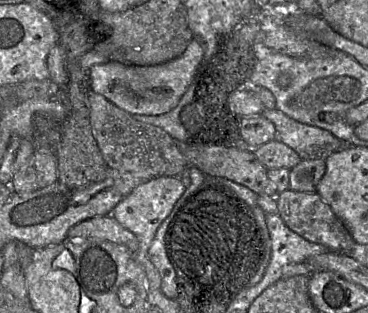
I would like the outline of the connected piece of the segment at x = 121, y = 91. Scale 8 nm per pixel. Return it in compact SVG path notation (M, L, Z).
M194 36L181 56L166 63L137 66L107 62L91 67L88 71L89 89L131 115L161 115L178 104L192 83L203 56L203 42Z

